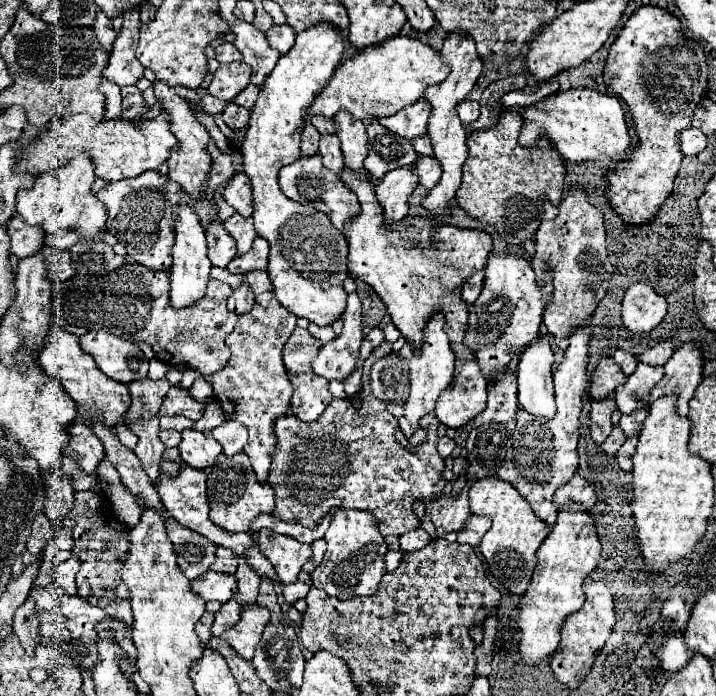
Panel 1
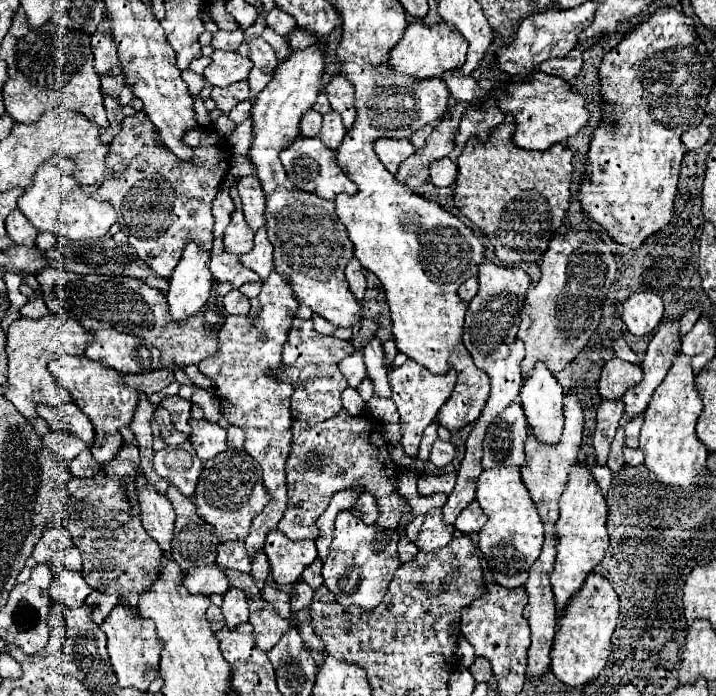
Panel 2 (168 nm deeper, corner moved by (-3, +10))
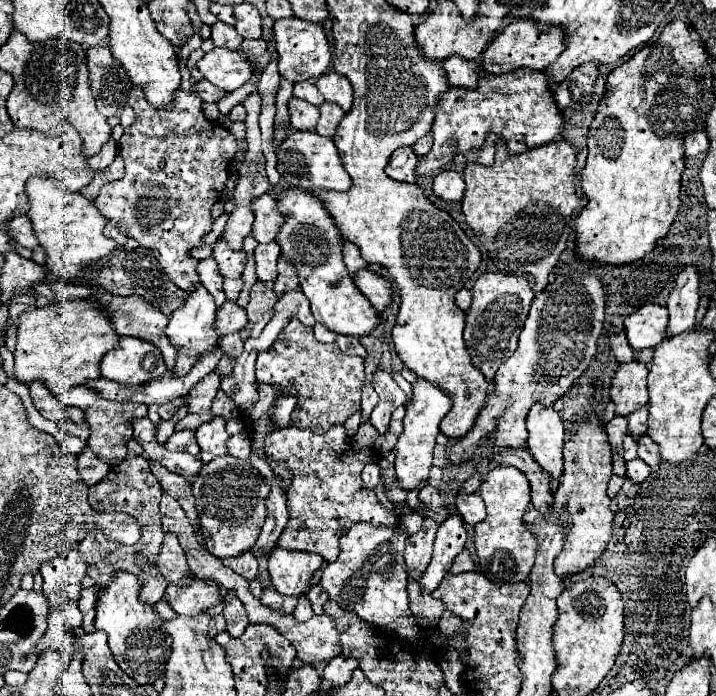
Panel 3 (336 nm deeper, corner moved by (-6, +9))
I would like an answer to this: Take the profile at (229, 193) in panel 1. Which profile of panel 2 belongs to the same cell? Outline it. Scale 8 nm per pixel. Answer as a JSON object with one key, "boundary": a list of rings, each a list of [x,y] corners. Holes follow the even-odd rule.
{"boundary":[[[246,176],[238,180],[238,192],[242,198],[242,212],[248,226],[256,232],[258,228],[266,226],[264,210],[266,210],[266,196],[262,192],[260,180],[256,176]]]}

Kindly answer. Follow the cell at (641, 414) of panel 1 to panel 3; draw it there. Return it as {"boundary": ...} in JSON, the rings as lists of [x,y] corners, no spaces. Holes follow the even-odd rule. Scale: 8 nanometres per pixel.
{"boundary":[[[647,435],[637,437],[637,453],[639,453],[639,459],[643,459],[653,471],[659,467],[659,463],[661,463],[659,461],[659,449]]]}

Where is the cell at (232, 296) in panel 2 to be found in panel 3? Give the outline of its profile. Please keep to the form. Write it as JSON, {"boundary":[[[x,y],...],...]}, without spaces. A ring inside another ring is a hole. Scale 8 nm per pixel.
{"boundary":[[[227,301],[219,311],[215,319],[217,335],[227,335],[233,331],[239,331],[247,325],[247,311],[239,307],[235,301]]]}

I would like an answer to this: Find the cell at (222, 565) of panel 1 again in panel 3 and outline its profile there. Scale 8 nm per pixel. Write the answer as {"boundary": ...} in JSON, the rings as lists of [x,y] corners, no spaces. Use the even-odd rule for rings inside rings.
{"boundary":[[[251,551],[239,553],[235,557],[227,557],[227,559],[223,559],[223,565],[231,567],[235,573],[243,575],[247,581],[257,577],[257,557]]]}

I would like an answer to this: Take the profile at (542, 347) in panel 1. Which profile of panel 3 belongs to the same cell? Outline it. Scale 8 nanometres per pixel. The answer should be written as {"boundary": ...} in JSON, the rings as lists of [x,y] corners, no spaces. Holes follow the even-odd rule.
{"boundary":[[[537,401],[537,405],[533,405],[527,415],[527,431],[529,431],[527,447],[535,461],[551,477],[559,477],[563,471],[563,437],[565,437],[565,427],[559,411],[555,411],[553,405],[543,405],[541,401]]]}

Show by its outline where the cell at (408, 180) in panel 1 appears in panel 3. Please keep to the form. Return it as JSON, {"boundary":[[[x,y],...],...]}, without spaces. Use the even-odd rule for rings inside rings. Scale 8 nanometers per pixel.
{"boundary":[[[519,69],[505,75],[481,75],[475,91],[449,89],[435,107],[433,121],[433,147],[427,155],[419,157],[415,167],[417,175],[433,173],[451,163],[459,153],[479,149],[483,135],[493,131],[505,137],[509,153],[525,153],[529,149],[547,145],[559,139],[565,117],[557,107],[547,79],[541,71]]]}

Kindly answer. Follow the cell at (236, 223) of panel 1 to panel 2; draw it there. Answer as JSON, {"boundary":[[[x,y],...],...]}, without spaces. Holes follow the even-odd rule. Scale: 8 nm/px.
{"boundary":[[[236,210],[232,214],[232,222],[226,226],[224,236],[222,236],[224,250],[230,252],[230,254],[242,256],[242,254],[246,254],[246,252],[252,250],[252,246],[254,246],[252,238],[254,238],[254,232],[246,224],[242,210]]]}

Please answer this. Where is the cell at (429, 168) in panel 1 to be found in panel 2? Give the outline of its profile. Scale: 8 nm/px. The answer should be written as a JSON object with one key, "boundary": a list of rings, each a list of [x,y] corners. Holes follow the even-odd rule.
{"boundary":[[[450,158],[436,160],[430,166],[430,182],[434,186],[452,186],[454,180],[456,180],[456,174],[458,174],[456,164]]]}

